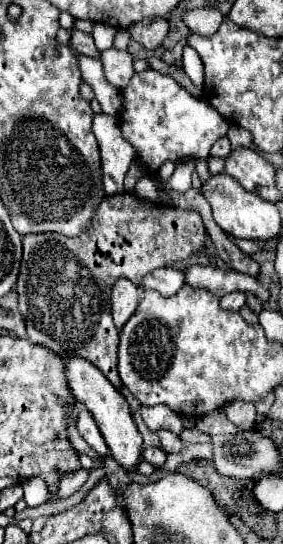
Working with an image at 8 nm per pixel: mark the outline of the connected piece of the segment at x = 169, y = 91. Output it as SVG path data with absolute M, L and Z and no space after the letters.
M155 70L135 74L123 90L123 100L125 108L119 114L123 138L131 142L137 158L147 164L151 172L157 172L167 160L207 158L211 146L223 138L231 126L207 100L193 98L169 74Z

